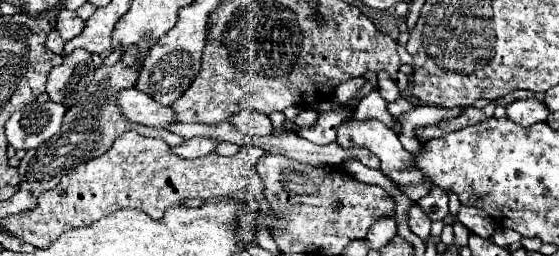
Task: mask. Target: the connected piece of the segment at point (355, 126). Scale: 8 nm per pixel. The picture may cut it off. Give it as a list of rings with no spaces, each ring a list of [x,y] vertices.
[[[349,119],[345,125],[337,128],[337,145],[343,149],[353,147],[367,147],[371,149],[379,159],[381,159],[381,171],[391,177],[397,185],[409,185],[409,183],[425,183],[425,175],[419,171],[419,167],[413,167],[413,153],[409,153],[407,149],[403,149],[399,137],[395,131],[387,129],[383,123],[379,121],[359,122],[355,119]]]

